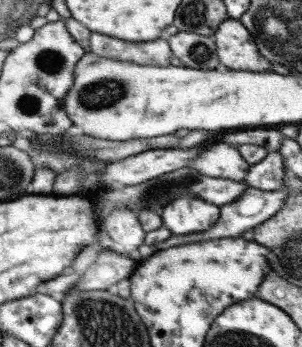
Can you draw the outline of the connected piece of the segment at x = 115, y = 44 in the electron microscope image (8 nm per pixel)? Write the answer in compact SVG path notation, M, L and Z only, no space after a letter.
M99 33L89 35L90 52L111 60L132 62L133 64L171 64L172 52L165 40L157 38L148 43L130 43L113 40Z

